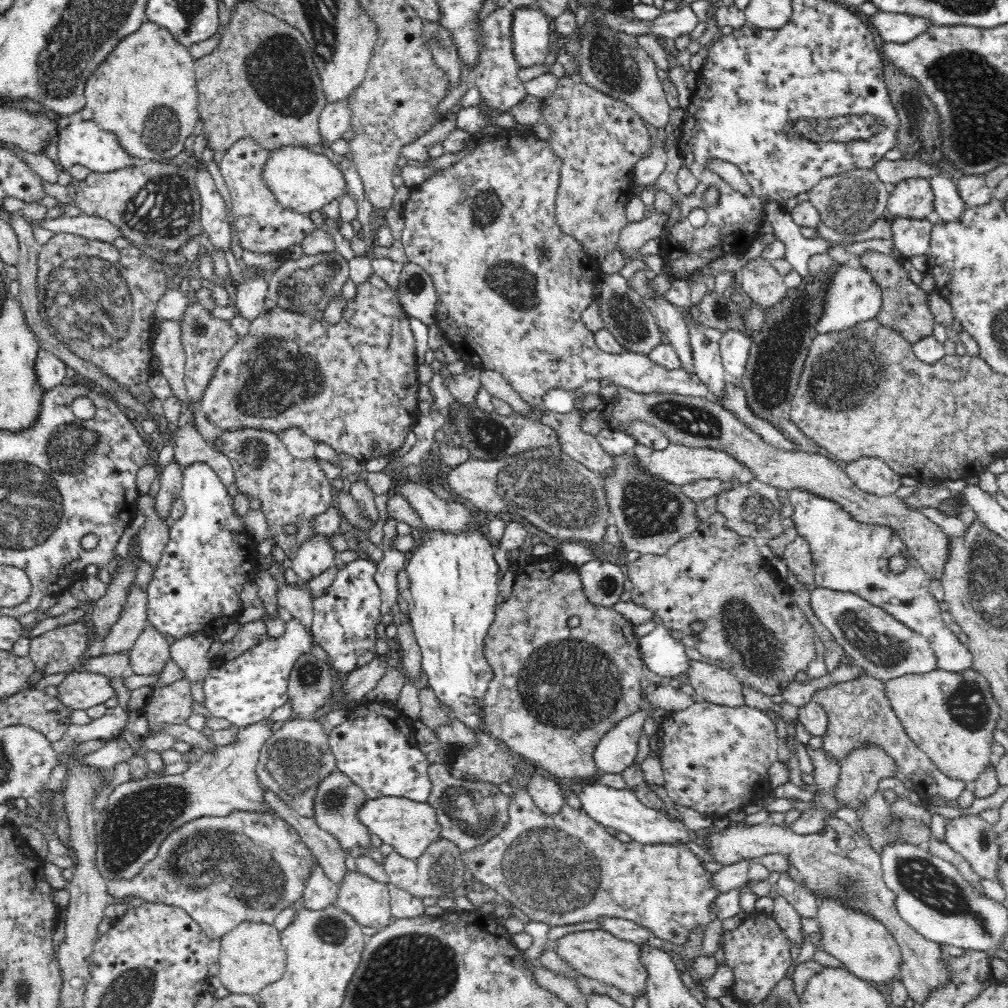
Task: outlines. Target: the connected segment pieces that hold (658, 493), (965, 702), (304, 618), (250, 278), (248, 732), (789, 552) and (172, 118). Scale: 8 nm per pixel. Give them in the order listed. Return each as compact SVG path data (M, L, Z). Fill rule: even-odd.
M632 451L611 455L611 463L611 471L602 476L602 481L611 523L619 532L624 551L636 550L642 555L663 555L700 524L700 520L695 517L696 503L684 496L682 486L662 480L640 467Z
M936 668L926 674L906 674L884 683L886 695L904 731L914 745L922 750L948 779L958 780L971 786L979 780L982 772L986 772L988 766L993 765L996 758L992 746L995 743L994 736L997 732L997 723L1002 717L1002 710L991 693L988 681L979 672L970 668L966 672L952 674Z
M285 583L276 591L276 602L280 608L291 612L293 618L300 619L300 623L306 625L309 630L313 619L313 603L311 594L304 589L304 585Z
M247 274L236 290L236 308L240 316L251 322L260 317L269 290L268 275Z
M269 721L242 727L238 732L236 743L226 747L217 746L216 755L204 754L198 763L190 764L185 774L131 780L116 786L112 794L108 796L104 808L99 810L95 817L96 870L99 876L106 880L106 883L112 880L132 880L148 863L156 859L166 837L191 820L203 816L226 816L230 811L237 810L270 811L276 815L263 801L264 795L262 795L261 784L257 777L259 753L273 730L274 727Z
M799 536L787 545L782 556L788 570L791 570L800 581L807 583L812 590L815 572L809 544Z
M145 21L139 30L118 42L106 60L92 72L85 86L86 106L92 110L98 126L116 135L124 152L136 162L167 162L185 149L186 138L193 133L199 117L194 61L188 48L174 41L166 28Z

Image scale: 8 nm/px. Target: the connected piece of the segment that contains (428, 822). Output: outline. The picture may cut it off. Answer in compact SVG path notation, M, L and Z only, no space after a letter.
M396 797L370 799L358 812L358 818L370 828L370 832L377 834L384 844L389 844L394 851L408 860L419 860L442 837L442 825L438 821L436 809L429 803L414 802Z

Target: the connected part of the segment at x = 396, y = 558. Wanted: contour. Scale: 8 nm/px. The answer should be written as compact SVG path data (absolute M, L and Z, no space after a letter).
M391 549L378 562L378 570L374 579L382 593L382 611L387 612L396 603L398 588L398 572L406 566L406 553L398 549Z

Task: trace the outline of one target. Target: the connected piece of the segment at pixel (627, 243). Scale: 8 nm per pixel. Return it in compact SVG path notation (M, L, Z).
M651 210L640 222L628 223L622 229L617 249L626 257L626 263L639 259L639 253L645 244L660 237L668 219L668 215Z

